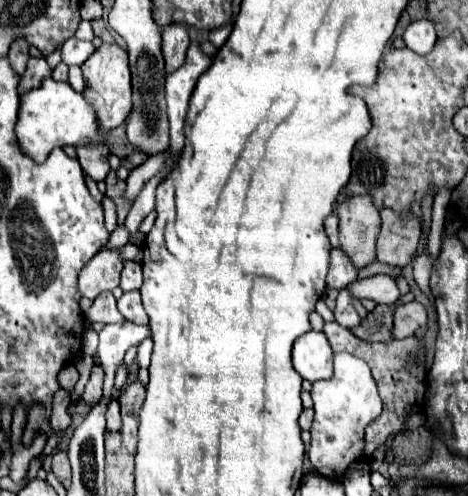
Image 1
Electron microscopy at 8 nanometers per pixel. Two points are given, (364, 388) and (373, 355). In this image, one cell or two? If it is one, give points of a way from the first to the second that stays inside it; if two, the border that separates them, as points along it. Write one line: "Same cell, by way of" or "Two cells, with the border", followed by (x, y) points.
Two cells, with the border (334, 353), (349, 353), (358, 359), (364, 360), (369, 365), (374, 383), (377, 385), (379, 396), (382, 400), (382, 412), (366, 428)

